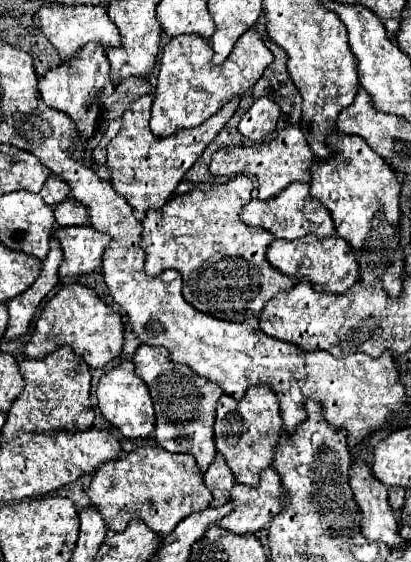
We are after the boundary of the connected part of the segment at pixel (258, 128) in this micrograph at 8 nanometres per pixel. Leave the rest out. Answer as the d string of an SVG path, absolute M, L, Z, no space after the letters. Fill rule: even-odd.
M258 98L250 106L250 110L242 116L238 130L242 132L242 136L258 142L276 130L276 122L278 122L278 104L270 98Z

